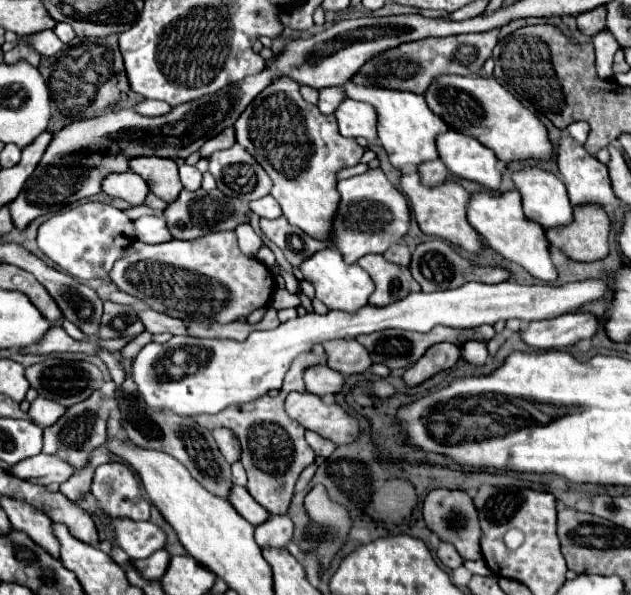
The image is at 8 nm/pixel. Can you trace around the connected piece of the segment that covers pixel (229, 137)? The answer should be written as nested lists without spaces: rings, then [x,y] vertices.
[[[227,127],[225,131],[221,131],[221,133],[215,135],[213,139],[209,139],[209,141],[199,149],[199,153],[201,153],[201,157],[209,157],[211,153],[215,153],[215,151],[219,151],[219,149],[229,149],[233,143],[235,143],[235,129],[233,129],[233,127]]]

